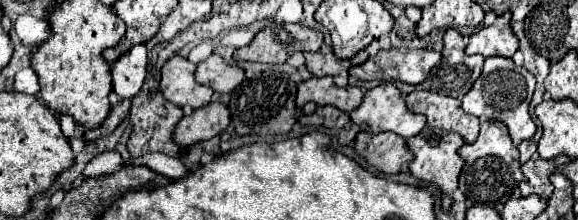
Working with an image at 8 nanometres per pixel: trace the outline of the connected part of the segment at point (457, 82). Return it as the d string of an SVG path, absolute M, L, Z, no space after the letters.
M452 28L446 30L442 60L438 62L438 66L434 66L434 70L428 76L432 92L440 92L460 100L472 88L472 84L480 76L484 58L468 56L464 48L466 46L462 42L460 32Z

